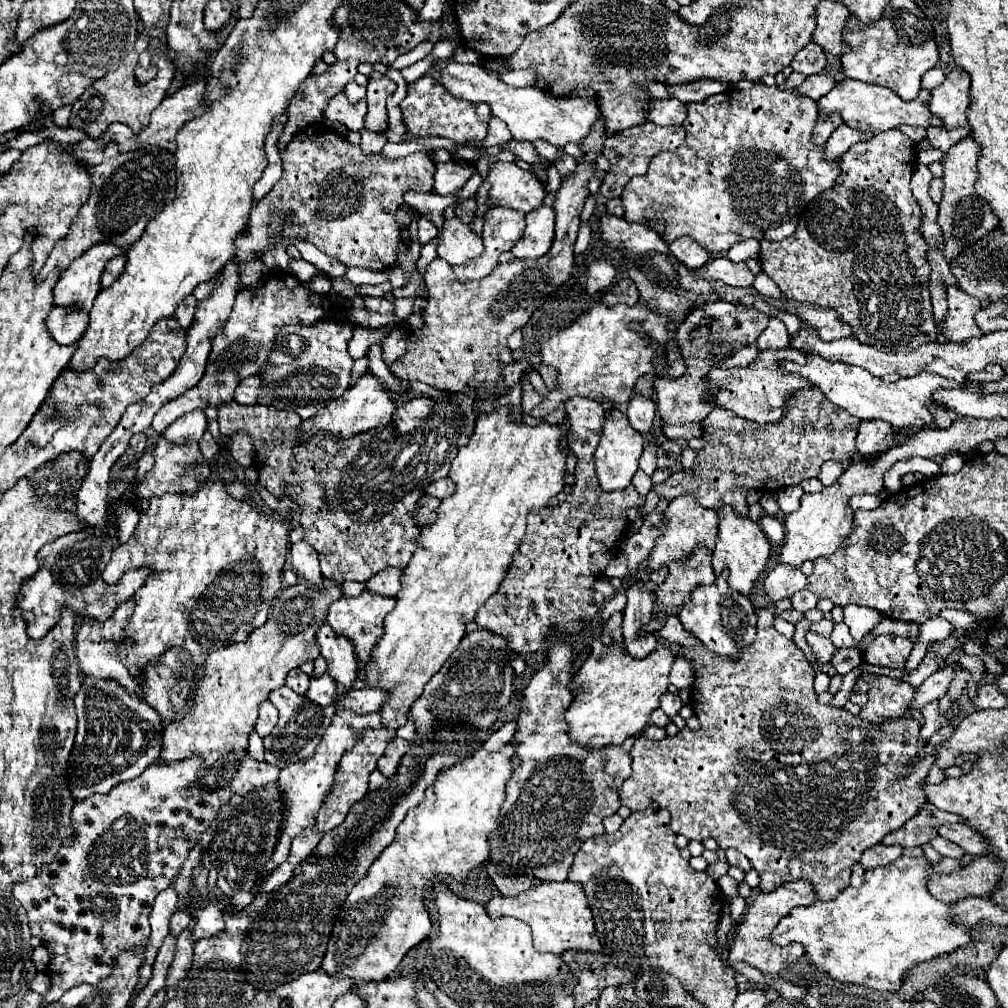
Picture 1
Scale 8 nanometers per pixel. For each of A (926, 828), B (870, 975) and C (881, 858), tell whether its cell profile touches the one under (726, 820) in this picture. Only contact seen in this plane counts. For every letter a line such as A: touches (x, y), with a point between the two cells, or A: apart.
A: touches (905, 822)
B: touches (836, 895)
C: touches (867, 849)

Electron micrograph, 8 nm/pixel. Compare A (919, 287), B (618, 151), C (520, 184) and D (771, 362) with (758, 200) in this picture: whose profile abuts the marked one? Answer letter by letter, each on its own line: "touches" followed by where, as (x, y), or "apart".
A: touches (788, 235)
B: touches (652, 157)
C: apart
D: apart

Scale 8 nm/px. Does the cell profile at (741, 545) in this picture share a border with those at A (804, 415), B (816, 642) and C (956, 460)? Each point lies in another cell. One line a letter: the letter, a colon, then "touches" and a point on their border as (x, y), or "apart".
A: touches (733, 511)
B: apart
C: apart

